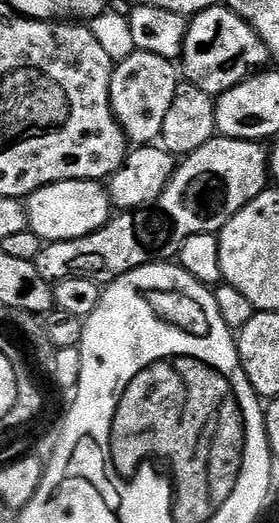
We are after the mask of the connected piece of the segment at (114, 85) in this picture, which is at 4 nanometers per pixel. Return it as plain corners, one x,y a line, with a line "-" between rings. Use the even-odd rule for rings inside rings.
133,50
131,54
115,64
110,81
110,105
129,144
152,145
159,140
162,121
166,121
170,101
174,101
178,67
173,60
163,59
154,53

